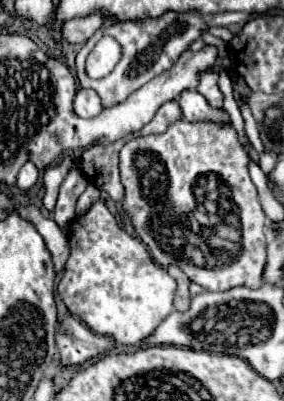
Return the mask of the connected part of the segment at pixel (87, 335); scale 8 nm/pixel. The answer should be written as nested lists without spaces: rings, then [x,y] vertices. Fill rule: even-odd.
[[[65,317],[61,323],[57,323],[55,341],[57,341],[57,355],[63,365],[83,363],[83,361],[115,347],[115,343],[109,337],[91,333],[75,317]]]

